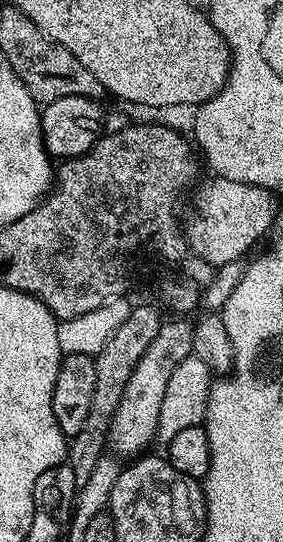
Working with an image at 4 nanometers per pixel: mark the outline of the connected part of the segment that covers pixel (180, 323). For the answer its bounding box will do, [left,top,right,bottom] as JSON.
[107,317,195,459]

